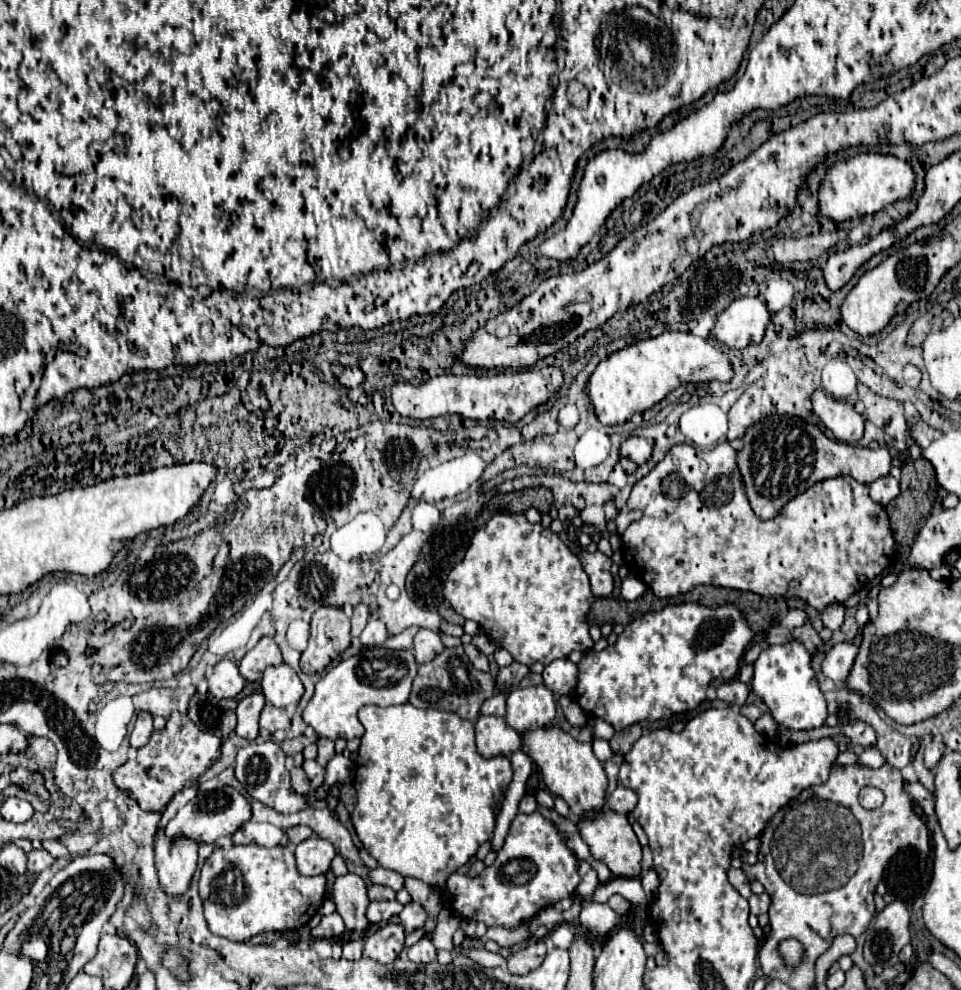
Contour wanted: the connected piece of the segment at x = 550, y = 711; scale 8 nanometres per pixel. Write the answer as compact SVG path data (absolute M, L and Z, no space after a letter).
M540 684L510 692L506 702L506 724L516 732L536 730L550 724L556 716L554 692Z

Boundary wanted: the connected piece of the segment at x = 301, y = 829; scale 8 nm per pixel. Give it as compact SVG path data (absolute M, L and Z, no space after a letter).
M294 826L294 828L288 828L284 834L286 834L286 840L288 840L290 846L298 846L306 838L310 838L314 832L310 828L306 828L306 826Z

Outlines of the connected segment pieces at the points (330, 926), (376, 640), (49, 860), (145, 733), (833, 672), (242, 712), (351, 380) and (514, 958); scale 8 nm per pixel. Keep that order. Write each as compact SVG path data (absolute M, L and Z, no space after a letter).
M332 912L332 914L324 916L316 928L312 928L312 938L332 940L332 938L338 938L342 932L344 932L344 922L338 912Z
M374 614L370 616L364 632L360 634L360 642L362 646L376 646L376 644L384 644L388 638L388 630L386 624L380 618L374 618Z
M32 850L28 852L28 870L30 872L42 872L54 864L54 858L46 850Z
M138 712L134 730L132 730L132 734L130 734L130 746L132 746L132 748L144 746L144 744L148 742L148 738L150 738L152 730L154 730L154 726L152 726L152 714Z
M840 642L826 652L826 660L822 664L822 674L836 684L842 684L850 674L854 658L858 654L858 646L854 642Z
M260 692L250 694L238 702L238 708L236 708L236 714L238 714L236 734L238 736L242 736L246 740L258 738L258 716L260 716L260 710L264 708L264 704L266 704L266 700L264 700L264 694L260 694Z
M346 366L346 368L342 368L342 372L338 374L338 382L342 384L342 386L346 386L346 388L356 388L356 386L360 386L360 382L364 380L364 372L360 370L360 368L350 368L350 366Z
M536 940L526 948L508 956L508 970L512 974L528 974L530 970L538 968L546 956L546 942Z

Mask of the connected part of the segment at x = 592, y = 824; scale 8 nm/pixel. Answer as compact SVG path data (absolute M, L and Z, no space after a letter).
M604 808L600 812L586 812L578 822L578 832L582 840L588 844L590 854L594 860L604 862L614 876L624 876L624 878L636 878L640 876L640 862L642 862L642 848L638 844L638 838L628 824L624 814L618 814L610 808Z

